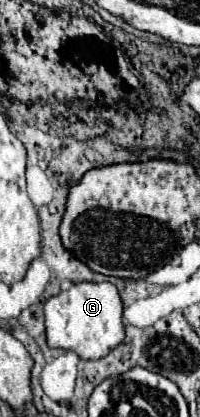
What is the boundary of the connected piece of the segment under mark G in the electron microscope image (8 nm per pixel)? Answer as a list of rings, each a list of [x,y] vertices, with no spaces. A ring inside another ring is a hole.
[[[75,283],[71,289],[47,299],[44,303],[45,333],[49,347],[61,347],[75,351],[81,359],[101,359],[113,351],[125,339],[125,327],[121,321],[123,303],[113,283]]]

